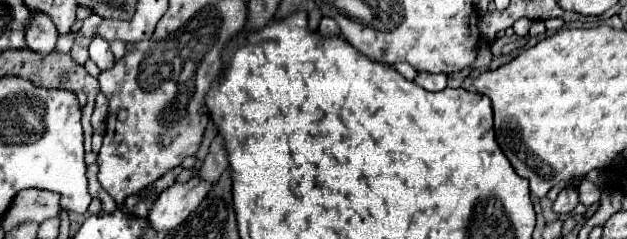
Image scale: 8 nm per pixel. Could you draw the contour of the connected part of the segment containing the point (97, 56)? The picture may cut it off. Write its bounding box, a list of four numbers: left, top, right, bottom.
[90,37,114,71]

